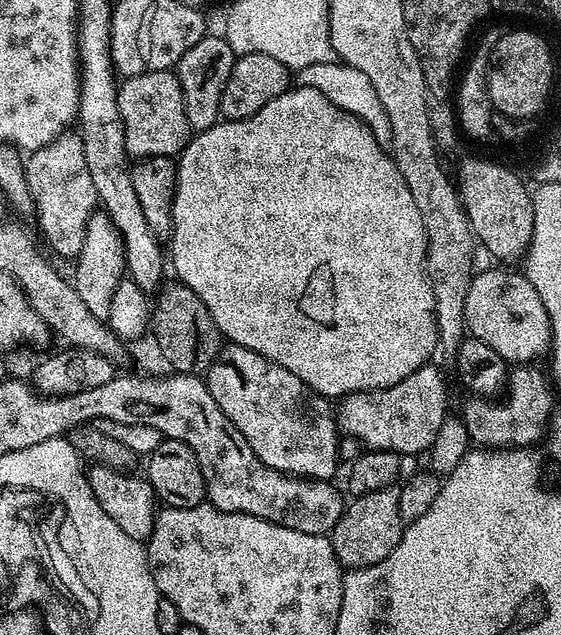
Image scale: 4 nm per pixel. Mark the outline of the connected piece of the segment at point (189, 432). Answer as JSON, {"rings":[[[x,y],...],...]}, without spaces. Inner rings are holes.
{"rings":[[[117,374],[103,386],[94,386],[94,390],[82,390],[78,394],[64,396],[64,426],[74,428],[91,425],[98,420],[126,422],[130,426],[154,426],[154,430],[158,430],[161,437],[181,440],[186,442],[186,446],[190,446],[190,450],[194,450],[194,458],[198,458],[198,466],[202,466],[204,491],[212,507],[223,512],[241,512],[247,516],[257,516],[266,522],[286,526],[290,530],[302,530],[302,534],[323,536],[331,533],[332,527],[336,525],[346,507],[346,500],[340,497],[335,483],[327,480],[305,480],[266,466],[257,458],[254,450],[250,450],[250,442],[242,438],[234,422],[230,422],[230,418],[222,414],[222,406],[214,402],[214,394],[210,394],[207,383],[199,375],[135,375]]]}

